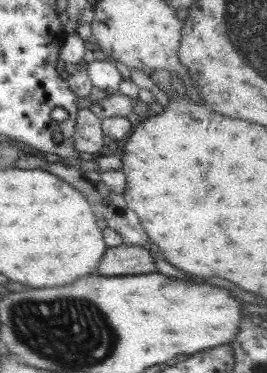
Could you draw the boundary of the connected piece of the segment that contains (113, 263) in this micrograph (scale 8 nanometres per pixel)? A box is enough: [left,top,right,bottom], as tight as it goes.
[97,245,155,277]

